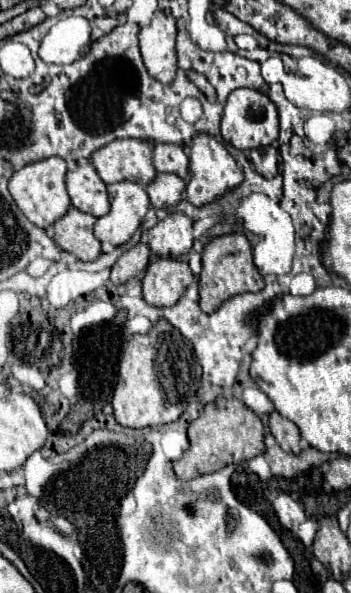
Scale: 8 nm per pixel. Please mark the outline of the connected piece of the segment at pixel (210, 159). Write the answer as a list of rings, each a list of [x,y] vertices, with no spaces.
[[[208,132],[196,134],[190,144],[186,146],[186,154],[190,160],[190,178],[186,180],[186,196],[194,206],[202,206],[206,202],[212,202],[216,196],[222,196],[226,190],[238,186],[244,180],[242,170],[238,170],[236,160],[232,154],[216,140],[216,136]]]

